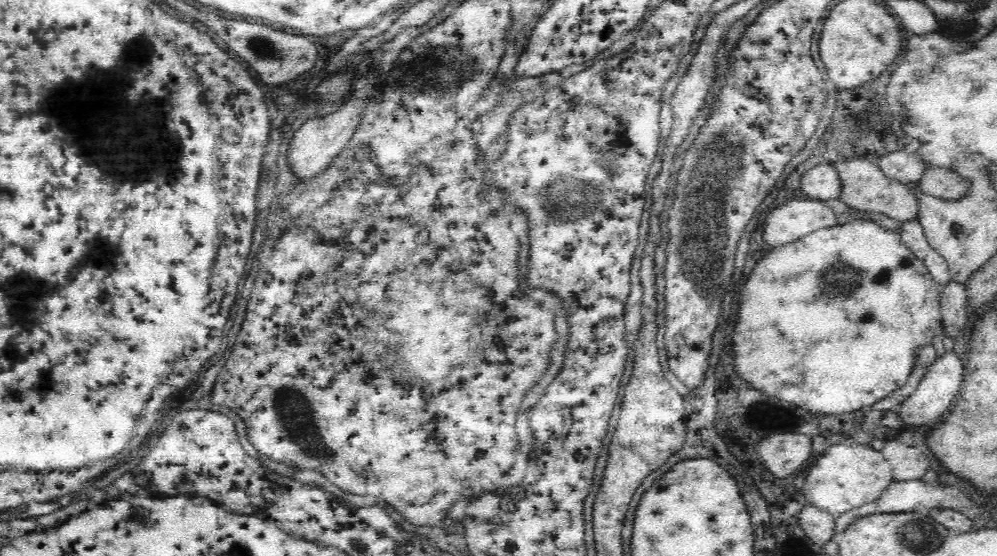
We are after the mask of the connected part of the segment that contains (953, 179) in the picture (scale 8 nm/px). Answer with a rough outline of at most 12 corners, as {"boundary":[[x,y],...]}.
{"boundary":[[928,166],[918,183],[925,194],[954,201],[972,179]]}

